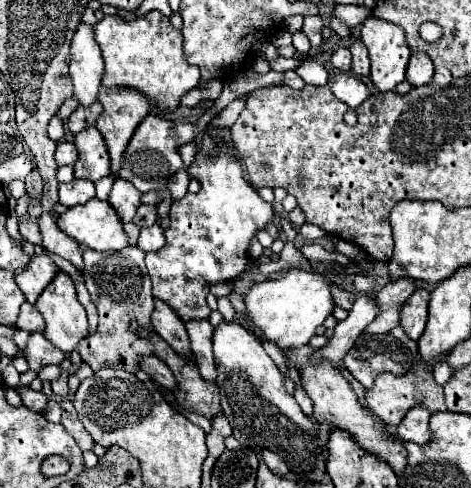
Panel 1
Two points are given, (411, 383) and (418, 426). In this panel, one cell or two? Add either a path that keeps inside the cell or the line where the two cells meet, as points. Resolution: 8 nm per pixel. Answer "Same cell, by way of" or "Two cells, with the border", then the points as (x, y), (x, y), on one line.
Two cells, with the border (393, 429), (397, 428), (397, 425), (405, 418), (407, 411), (415, 405), (423, 404), (432, 413)

